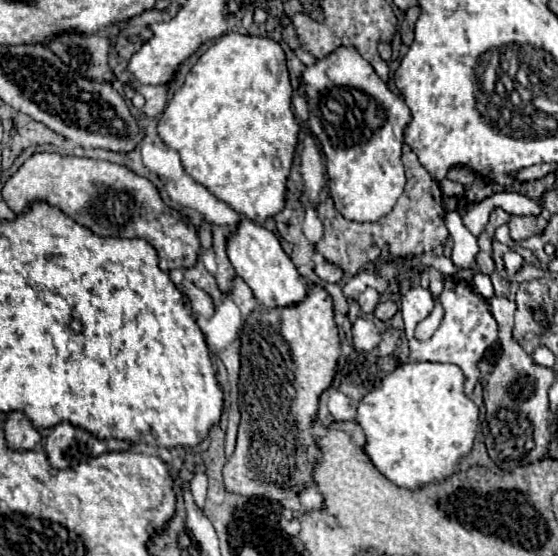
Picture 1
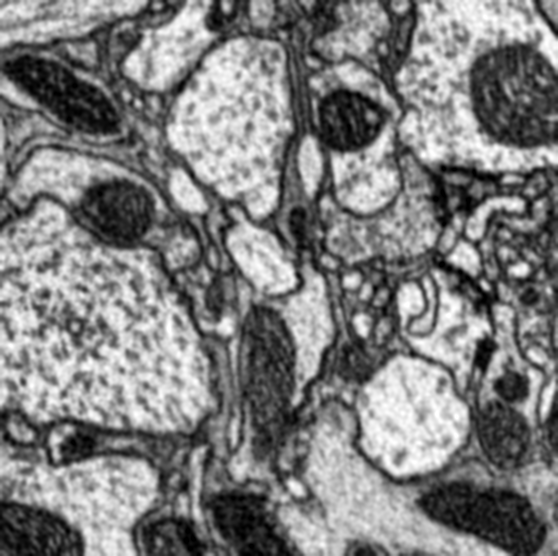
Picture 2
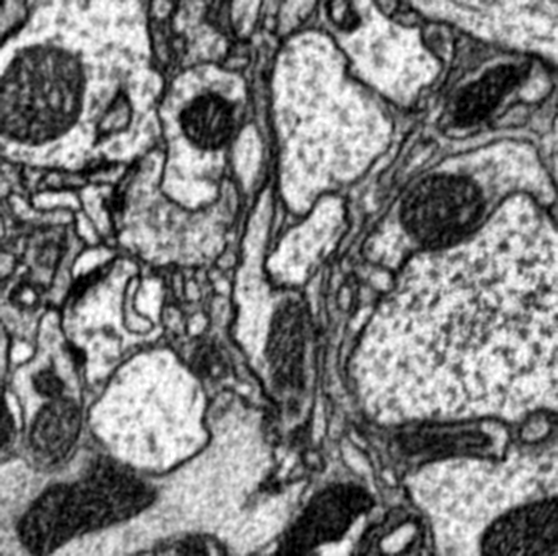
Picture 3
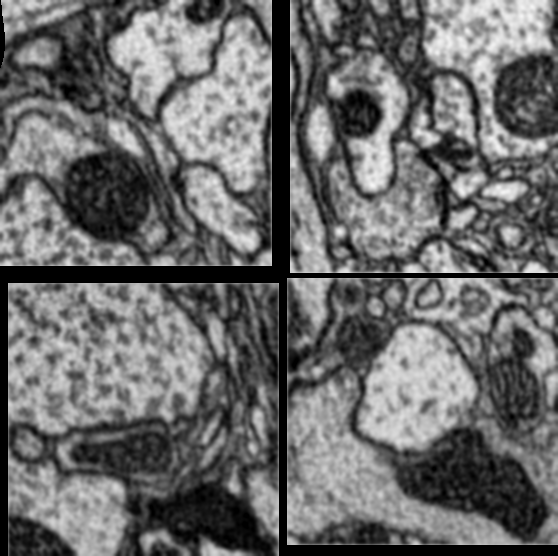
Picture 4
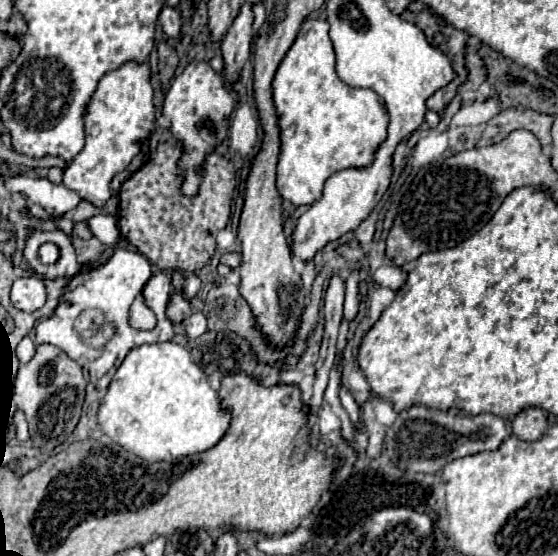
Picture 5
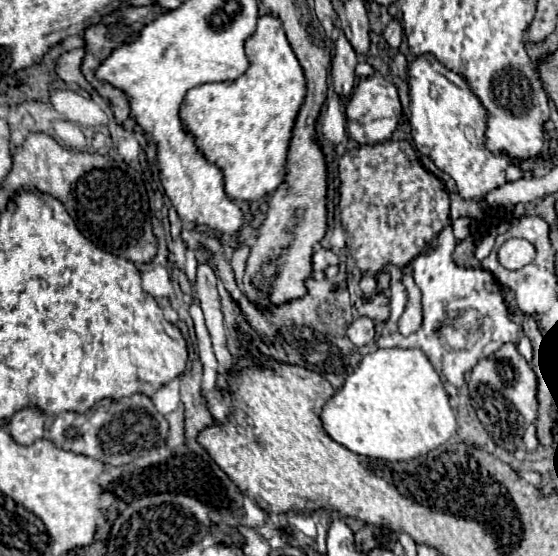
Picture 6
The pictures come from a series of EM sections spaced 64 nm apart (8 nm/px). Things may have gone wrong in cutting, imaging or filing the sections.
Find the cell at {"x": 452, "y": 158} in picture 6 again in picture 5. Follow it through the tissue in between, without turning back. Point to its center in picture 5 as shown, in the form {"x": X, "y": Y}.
{"x": 120, "y": 115}

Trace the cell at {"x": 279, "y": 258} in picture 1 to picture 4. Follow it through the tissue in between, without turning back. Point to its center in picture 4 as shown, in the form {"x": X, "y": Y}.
{"x": 207, "y": 199}

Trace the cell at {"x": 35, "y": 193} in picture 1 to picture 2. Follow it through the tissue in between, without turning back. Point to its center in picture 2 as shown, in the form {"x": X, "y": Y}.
{"x": 99, "y": 193}

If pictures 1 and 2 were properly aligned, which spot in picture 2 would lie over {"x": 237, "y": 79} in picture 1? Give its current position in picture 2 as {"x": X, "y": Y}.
{"x": 236, "y": 83}

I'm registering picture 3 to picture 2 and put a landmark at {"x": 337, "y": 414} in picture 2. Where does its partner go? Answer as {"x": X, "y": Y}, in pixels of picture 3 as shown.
{"x": 220, "y": 414}

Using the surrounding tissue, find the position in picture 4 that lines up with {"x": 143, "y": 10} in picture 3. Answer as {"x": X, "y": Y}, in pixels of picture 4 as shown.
{"x": 432, "y": 8}

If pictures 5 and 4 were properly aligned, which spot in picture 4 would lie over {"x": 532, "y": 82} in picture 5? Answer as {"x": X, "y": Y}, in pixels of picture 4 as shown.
{"x": 17, "y": 56}

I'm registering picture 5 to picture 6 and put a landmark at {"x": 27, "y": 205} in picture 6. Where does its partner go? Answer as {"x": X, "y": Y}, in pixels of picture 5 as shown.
{"x": 543, "y": 197}

